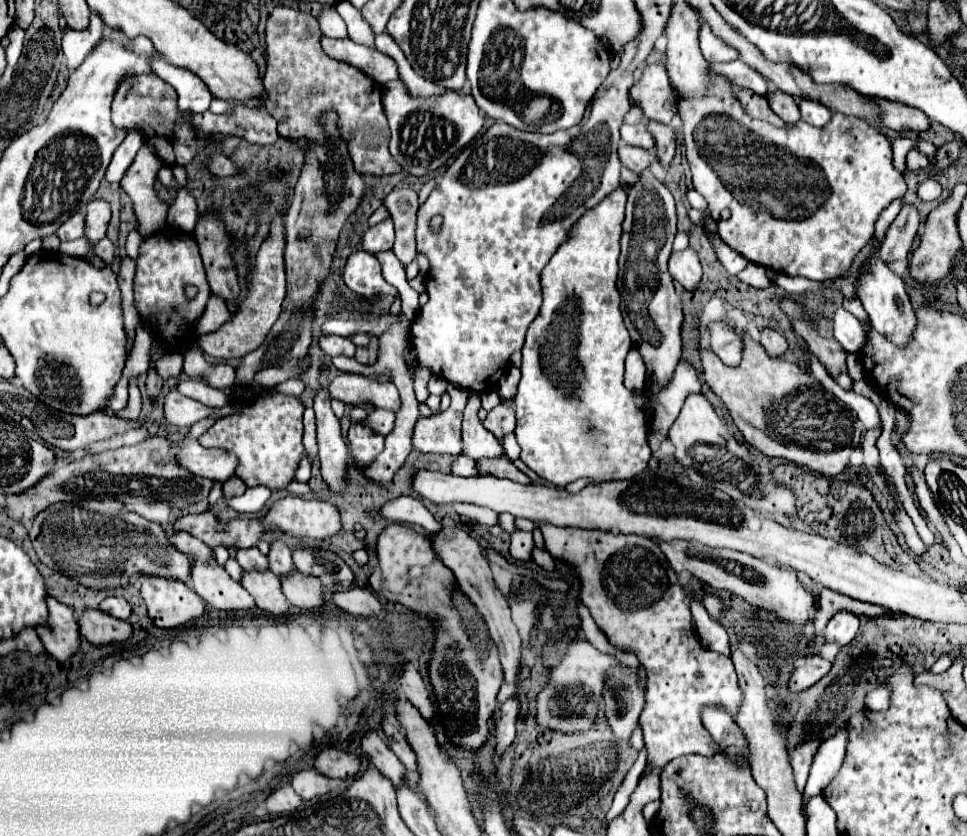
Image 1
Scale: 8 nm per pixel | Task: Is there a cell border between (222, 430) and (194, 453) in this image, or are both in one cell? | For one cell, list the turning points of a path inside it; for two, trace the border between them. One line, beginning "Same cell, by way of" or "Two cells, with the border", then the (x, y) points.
Two cells, with the border (218, 420), (213, 427), (199, 437), (199, 443), (203, 447), (226, 449), (233, 452), (234, 456), (238, 457), (238, 467), (235, 476)

